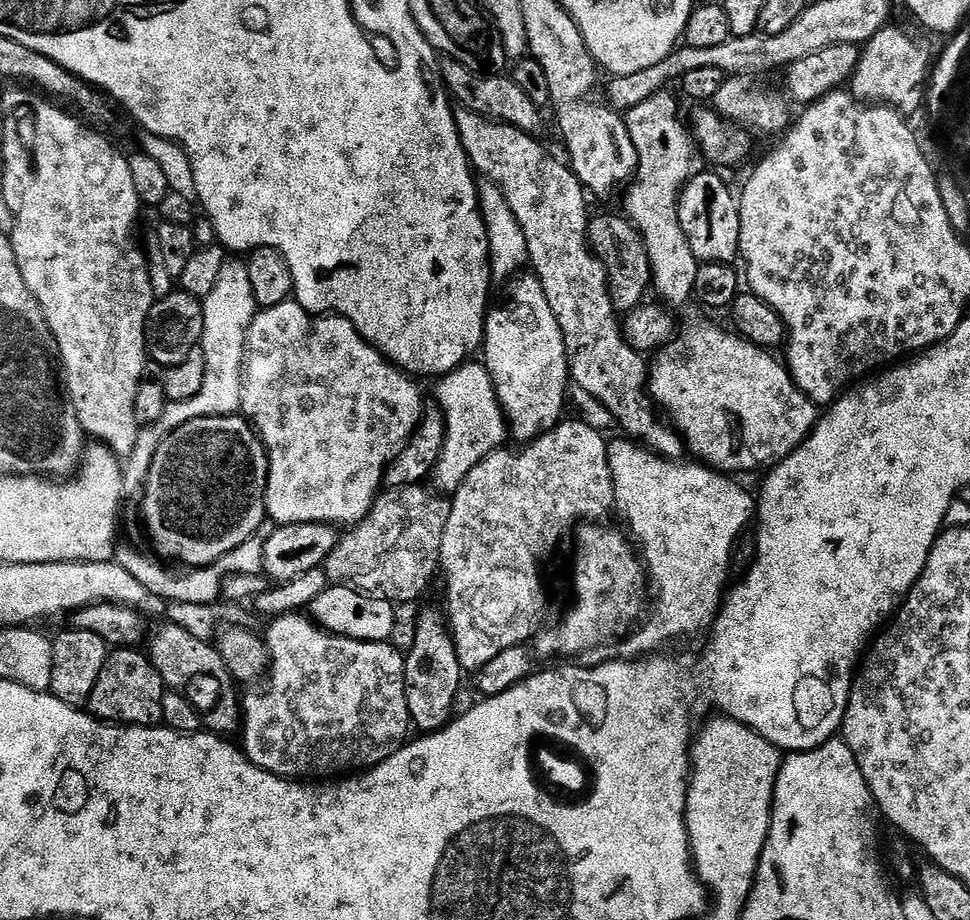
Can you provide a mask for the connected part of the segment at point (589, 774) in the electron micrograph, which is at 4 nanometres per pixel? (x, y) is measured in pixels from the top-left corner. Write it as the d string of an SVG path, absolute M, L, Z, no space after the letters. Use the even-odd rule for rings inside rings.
M532 732L530 742L532 748L528 756L532 759L532 769L528 780L532 780L532 788L536 788L548 804L556 804L556 808L584 808L584 804L596 800L596 792L600 792L600 772L596 772L592 756L584 756L576 744L568 744L568 740L560 740L560 736L548 736L548 732Z

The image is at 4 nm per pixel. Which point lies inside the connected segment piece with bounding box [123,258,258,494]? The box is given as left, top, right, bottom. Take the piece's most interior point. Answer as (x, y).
(229, 309)

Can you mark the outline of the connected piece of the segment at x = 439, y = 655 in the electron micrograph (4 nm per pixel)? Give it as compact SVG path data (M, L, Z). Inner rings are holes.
M422 613L412 636L412 645L406 648L404 658L404 697L411 727L415 731L417 728L417 733L436 732L453 719L456 695L462 690L460 676L460 659L448 631L445 613Z

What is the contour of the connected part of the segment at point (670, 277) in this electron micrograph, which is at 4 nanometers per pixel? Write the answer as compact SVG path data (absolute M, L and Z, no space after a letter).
M668 95L651 96L624 116L624 125L628 127L634 150L638 150L640 164L634 179L627 185L628 197L624 200L623 211L644 239L654 292L661 296L659 299L665 305L673 306L693 299L694 278L698 278L701 263L694 258L694 250L690 250L690 242L686 242L678 218L681 189L694 172L694 141L685 117L684 120L680 117L679 102Z

